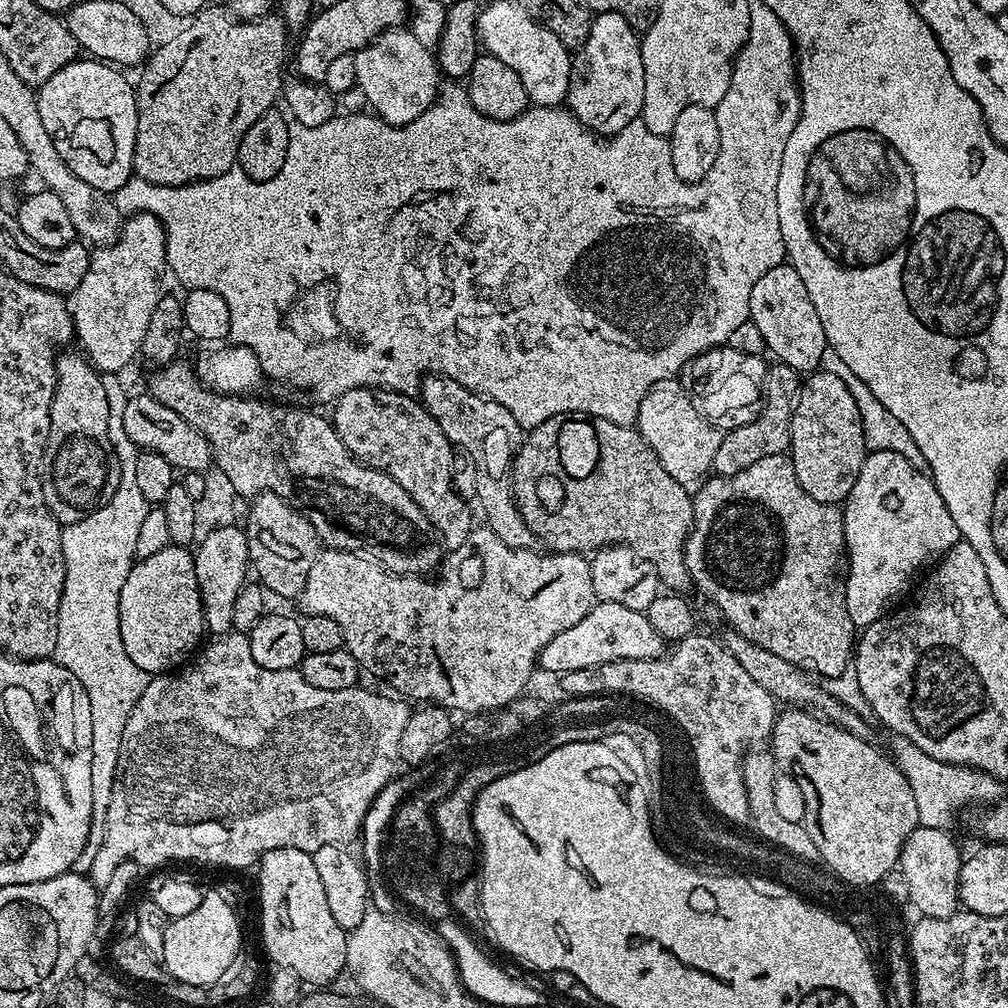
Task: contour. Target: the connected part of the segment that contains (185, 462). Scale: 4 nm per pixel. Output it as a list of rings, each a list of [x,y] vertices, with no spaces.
[[[150,394],[136,396],[133,400],[128,400],[124,404],[124,413],[119,413],[118,424],[124,427],[124,432],[128,435],[128,440],[132,444],[137,444],[137,449],[145,452],[157,452],[170,462],[172,467],[184,472],[202,472],[207,473],[214,457],[212,447],[206,442],[206,438],[186,418],[174,414],[170,406],[162,406]]]

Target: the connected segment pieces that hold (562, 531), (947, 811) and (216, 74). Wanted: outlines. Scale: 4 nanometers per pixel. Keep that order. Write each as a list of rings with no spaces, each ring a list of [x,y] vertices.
[[[563,412],[554,414],[554,418],[546,418],[537,428],[531,429],[523,437],[522,443],[514,457],[514,463],[510,468],[510,477],[512,476],[512,488],[516,491],[514,495],[514,504],[520,508],[519,519],[532,531],[533,537],[537,541],[542,540],[549,544],[553,553],[557,552],[578,552],[581,554],[595,554],[601,548],[610,548],[613,546],[627,546],[635,548],[642,558],[646,558],[656,568],[660,576],[661,585],[665,589],[671,590],[677,594],[687,593],[693,587],[692,572],[688,568],[688,559],[684,553],[688,538],[692,535],[692,502],[693,493],[685,485],[680,484],[670,476],[662,466],[662,462],[657,458],[656,453],[649,448],[644,437],[640,435],[635,427],[626,424],[615,424],[606,418],[597,416],[585,416],[582,412]]]
[[[903,738],[893,739],[891,755],[900,772],[910,782],[910,790],[914,790],[914,802],[918,805],[919,827],[951,829],[952,819],[959,808],[972,804],[975,800],[996,802],[1001,799],[1001,781],[997,777],[975,768],[966,768],[962,764],[938,762],[938,758],[930,758],[914,742]]]
[[[212,2],[185,24],[188,25],[181,32],[174,33],[157,52],[155,49],[149,55],[140,81],[137,79],[134,84],[138,134],[132,171],[146,182],[171,188],[209,180],[233,168],[246,130],[281,99],[286,79],[284,59],[290,56],[290,28],[276,14],[258,20],[238,20],[227,8]]]

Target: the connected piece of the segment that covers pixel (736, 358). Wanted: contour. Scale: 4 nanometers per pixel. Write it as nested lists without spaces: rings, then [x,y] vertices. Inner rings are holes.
[[[727,346],[708,348],[689,362],[678,379],[691,392],[694,406],[714,427],[731,430],[758,418],[764,405],[764,384],[770,367],[766,361],[764,356],[742,354]]]

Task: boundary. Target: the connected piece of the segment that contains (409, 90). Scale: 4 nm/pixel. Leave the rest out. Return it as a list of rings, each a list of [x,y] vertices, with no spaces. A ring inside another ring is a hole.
[[[407,27],[389,28],[376,40],[372,40],[354,55],[356,87],[361,88],[368,99],[368,108],[387,124],[409,124],[422,115],[436,101],[442,91],[440,65],[429,45],[423,44],[416,33]]]

